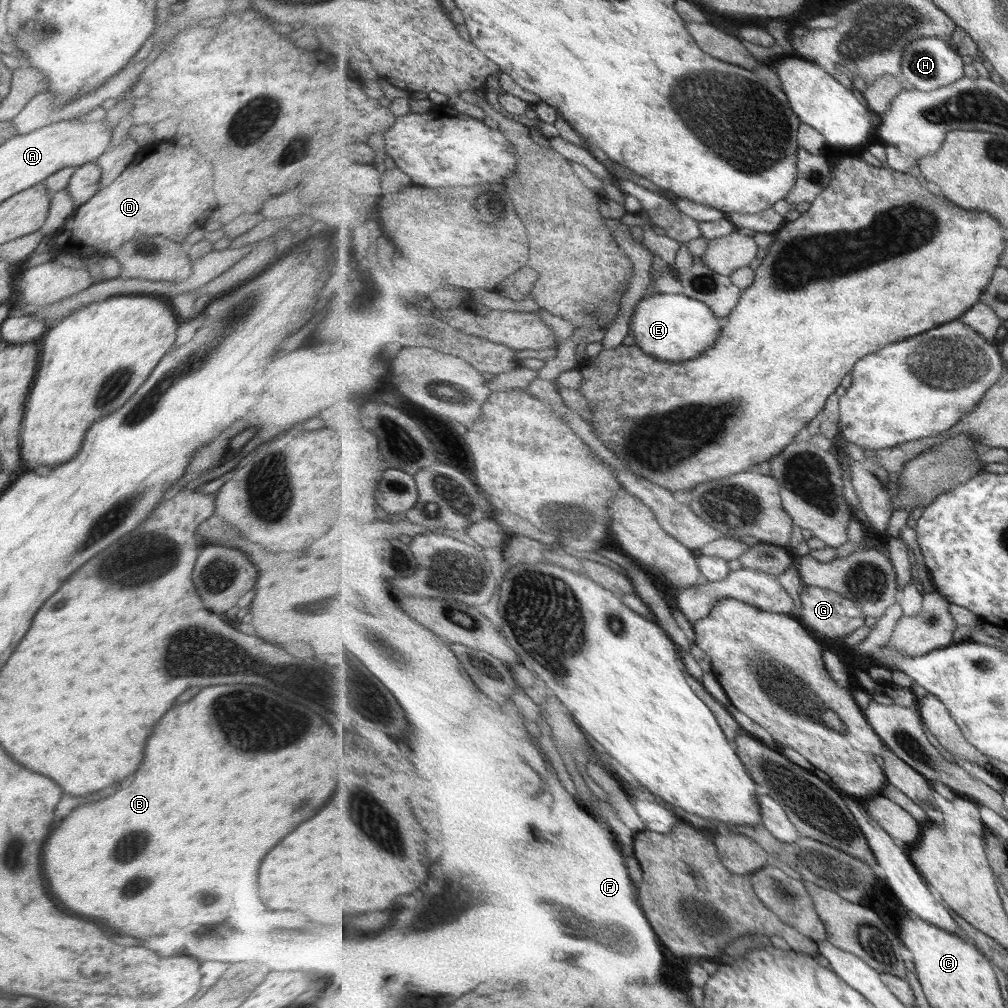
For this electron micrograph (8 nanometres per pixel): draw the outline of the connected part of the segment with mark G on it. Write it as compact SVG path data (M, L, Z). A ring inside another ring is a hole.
M805 586L800 592L802 607L796 616L812 632L821 632L821 637L843 638L867 622L861 605L837 591Z

